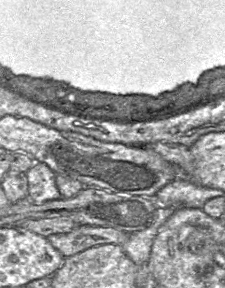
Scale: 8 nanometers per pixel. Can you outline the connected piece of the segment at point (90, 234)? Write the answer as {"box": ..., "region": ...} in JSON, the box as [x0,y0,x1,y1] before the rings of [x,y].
{"box":[46,225,130,258],"region":[[[78,225],[69,233],[46,237],[64,258],[102,244],[124,245],[130,234],[111,227]]]}

